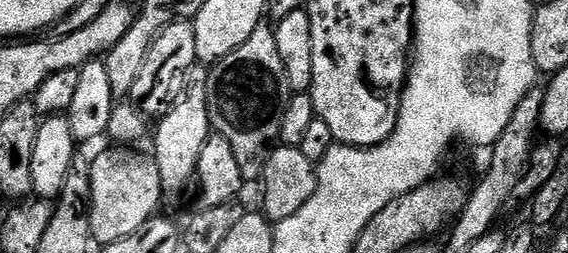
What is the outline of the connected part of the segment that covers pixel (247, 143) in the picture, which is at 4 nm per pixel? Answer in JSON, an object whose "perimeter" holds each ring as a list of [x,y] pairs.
{"perimeter":[[[264,23],[260,25],[257,31],[253,31],[253,35],[249,35],[249,39],[245,39],[245,43],[241,43],[241,47],[237,47],[237,51],[229,51],[229,55],[225,55],[225,59],[214,62],[214,64],[210,66],[207,75],[207,110],[209,111],[211,128],[214,132],[220,133],[225,139],[229,139],[229,147],[233,147],[233,155],[237,157],[237,163],[243,172],[244,178],[258,178],[260,174],[262,174],[265,154],[272,144],[270,141],[272,140],[274,142],[276,138],[278,138],[279,132],[281,131],[281,119],[285,119],[285,107],[290,103],[292,96],[289,79],[285,75],[285,63],[281,63],[281,55],[277,52],[275,31],[270,24]]]}

